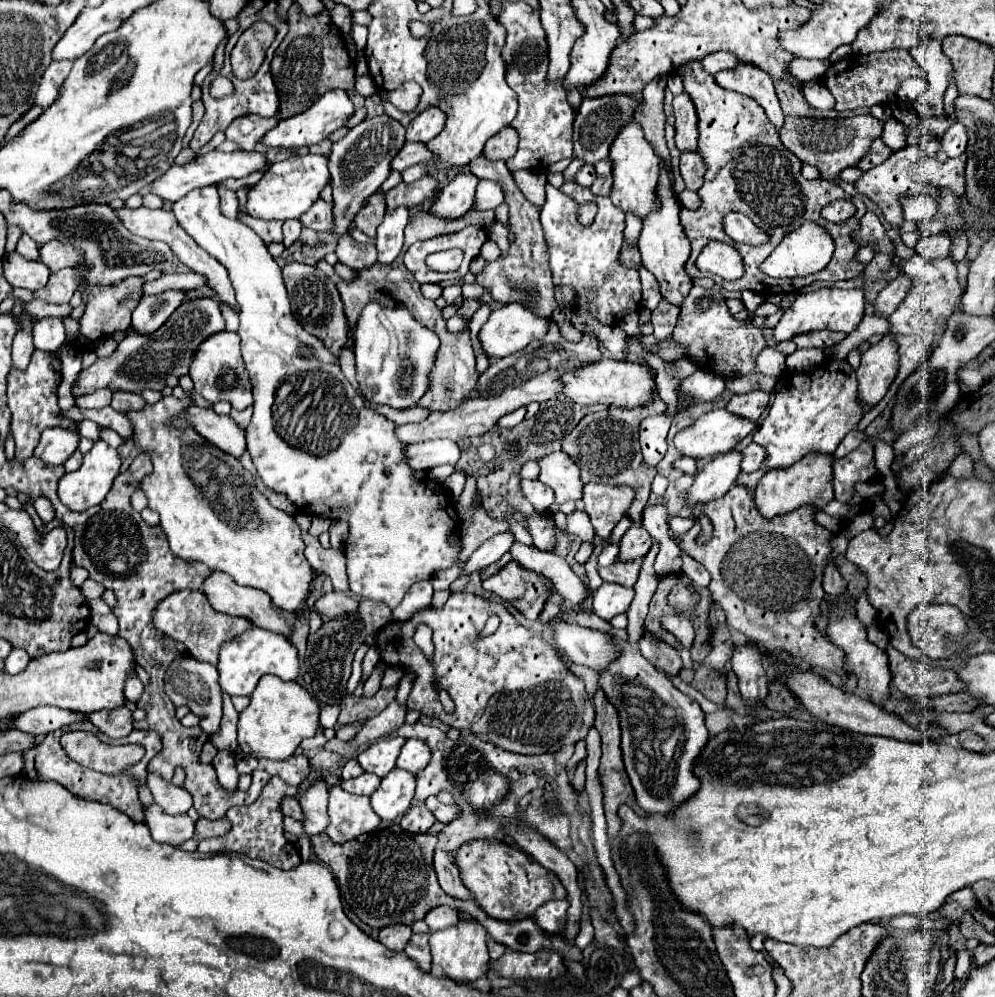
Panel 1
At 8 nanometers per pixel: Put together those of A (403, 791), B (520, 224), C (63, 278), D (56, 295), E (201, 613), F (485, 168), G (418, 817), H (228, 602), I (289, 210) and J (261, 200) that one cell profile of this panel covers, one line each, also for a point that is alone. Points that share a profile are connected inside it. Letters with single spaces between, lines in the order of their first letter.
A
B F
C D
E
G
H
I J

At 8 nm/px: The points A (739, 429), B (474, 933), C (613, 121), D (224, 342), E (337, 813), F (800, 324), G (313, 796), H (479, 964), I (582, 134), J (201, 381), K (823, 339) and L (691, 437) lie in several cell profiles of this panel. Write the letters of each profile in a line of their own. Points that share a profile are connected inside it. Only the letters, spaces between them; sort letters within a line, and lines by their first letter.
A L
B H
C I
D J
E
F
G
K

